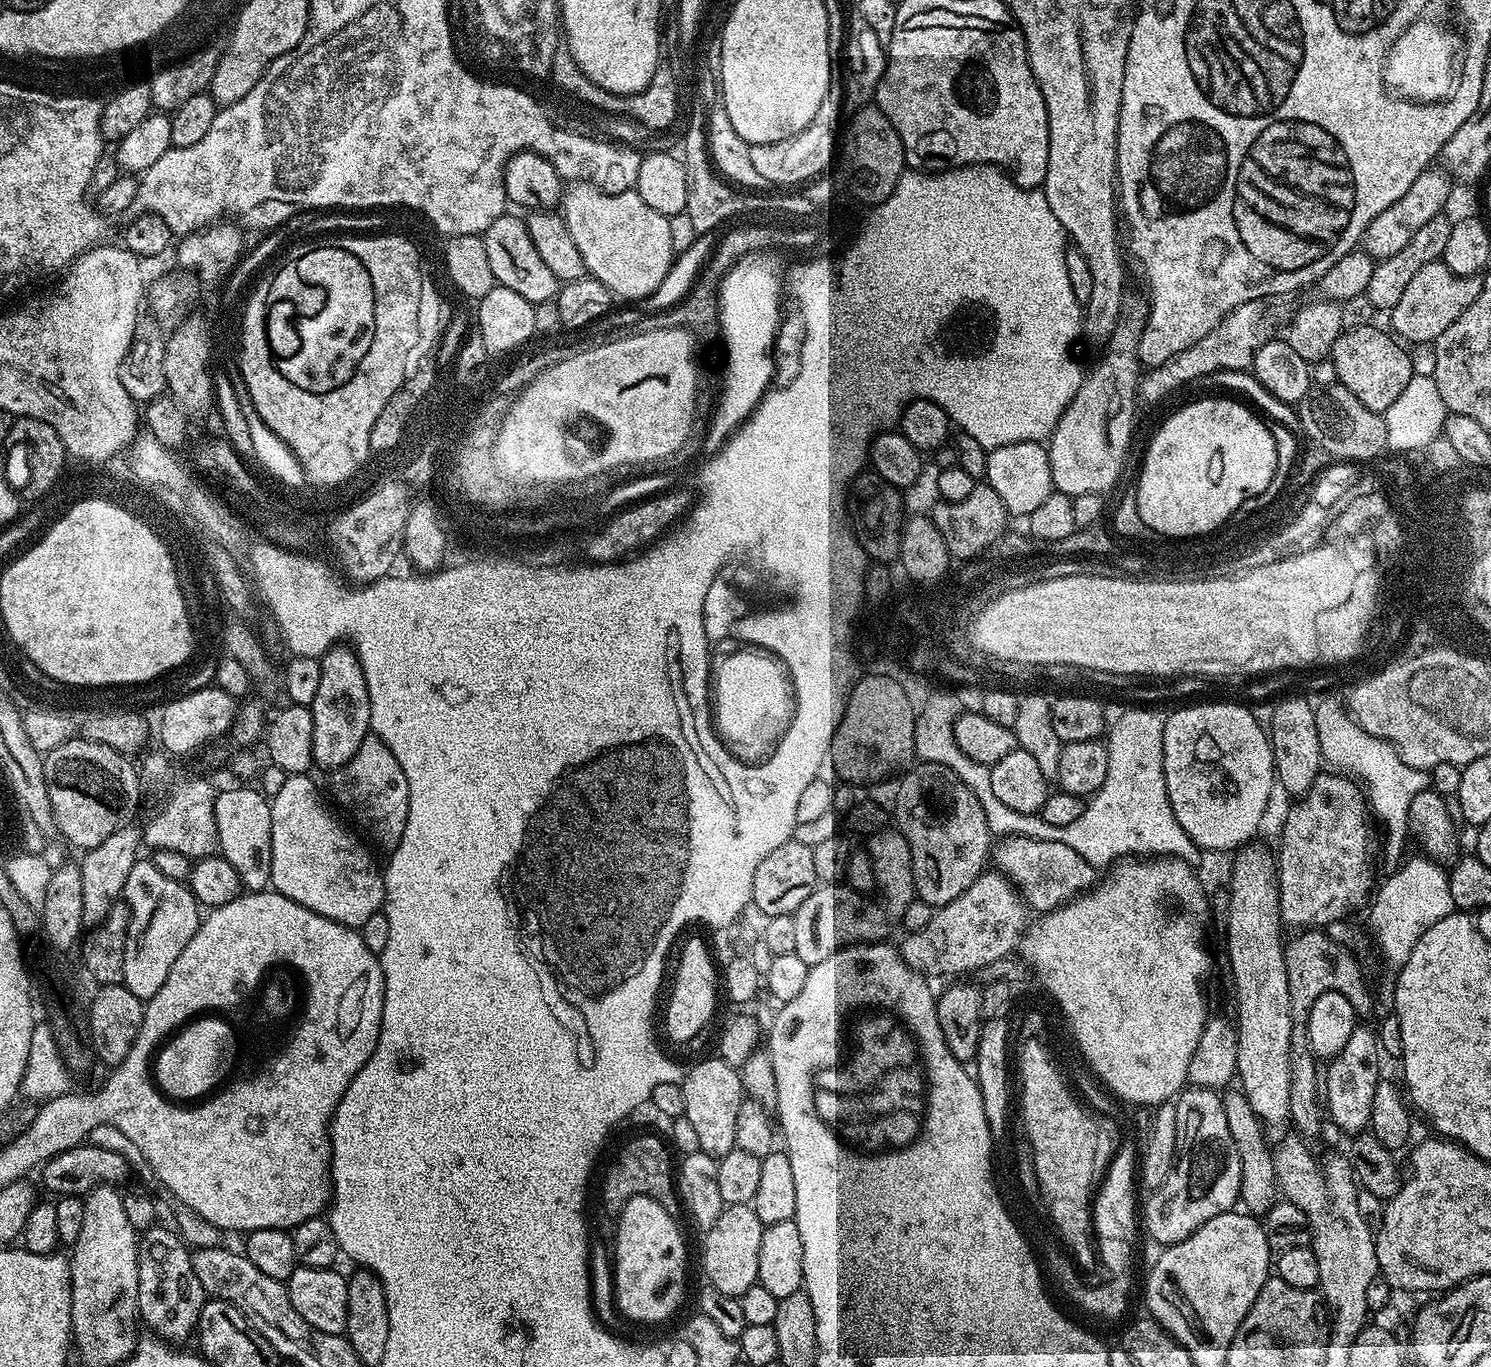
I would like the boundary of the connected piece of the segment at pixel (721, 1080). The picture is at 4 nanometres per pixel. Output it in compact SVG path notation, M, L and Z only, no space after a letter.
M719 1058L704 1060L701 1064L696 1064L691 1069L687 1069L682 1081L684 1097L686 1098L686 1110L684 1116L694 1126L694 1131L698 1133L698 1146L700 1151L715 1156L717 1158L730 1154L730 1150L736 1147L734 1142L734 1130L738 1126L738 1106L746 1098L744 1087L740 1081L740 1074L737 1069L730 1067L726 1061Z

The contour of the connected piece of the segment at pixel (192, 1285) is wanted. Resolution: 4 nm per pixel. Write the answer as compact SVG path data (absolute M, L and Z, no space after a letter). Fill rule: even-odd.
M160 1224L152 1226L141 1235L137 1248L138 1256L138 1298L136 1307L141 1321L149 1324L151 1331L161 1340L167 1340L173 1346L183 1345L183 1340L188 1335L197 1331L202 1306L206 1299L206 1293L202 1290L202 1282L198 1282L198 1274L194 1274L191 1251L184 1241L173 1229L160 1227Z

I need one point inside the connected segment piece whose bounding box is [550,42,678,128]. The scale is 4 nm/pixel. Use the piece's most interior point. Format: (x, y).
(655, 106)

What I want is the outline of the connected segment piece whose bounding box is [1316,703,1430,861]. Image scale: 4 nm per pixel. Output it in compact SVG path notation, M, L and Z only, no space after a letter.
M1326 703L1320 708L1319 714L1316 715L1316 725L1323 763L1327 767L1328 764L1332 767L1329 769L1347 774L1363 785L1371 815L1375 817L1378 824L1380 819L1382 856L1388 860L1399 861L1405 855L1403 854L1404 839L1407 841L1410 836L1408 830L1410 802L1414 802L1414 794L1425 791L1429 787L1429 773L1425 769L1410 766L1395 748L1378 742L1378 738L1374 738L1374 734L1370 734L1364 727L1349 723L1344 716L1340 715L1336 704Z

